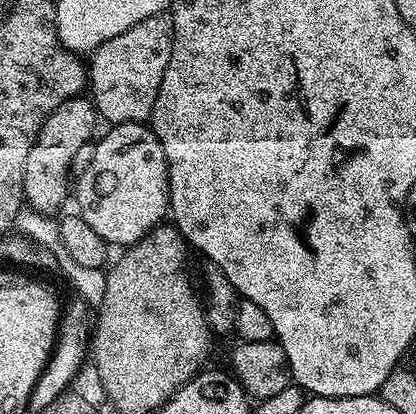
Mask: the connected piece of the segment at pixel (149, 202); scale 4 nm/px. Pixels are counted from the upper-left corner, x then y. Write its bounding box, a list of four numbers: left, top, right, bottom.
[73,121,169,247]

